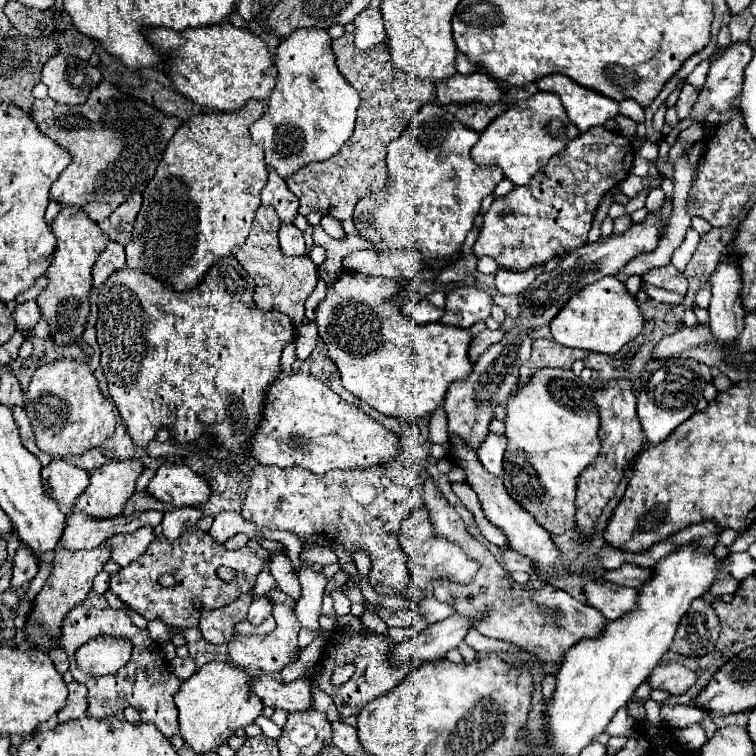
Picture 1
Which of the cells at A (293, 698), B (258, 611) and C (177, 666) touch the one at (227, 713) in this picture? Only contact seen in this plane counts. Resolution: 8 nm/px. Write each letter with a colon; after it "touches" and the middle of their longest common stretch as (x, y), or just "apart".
A: touches (254, 692)
B: apart
C: touches (190, 676)

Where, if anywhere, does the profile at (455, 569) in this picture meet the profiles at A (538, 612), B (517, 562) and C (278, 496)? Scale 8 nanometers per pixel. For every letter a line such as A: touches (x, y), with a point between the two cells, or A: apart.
A: touches (457, 546)
B: apart
C: touches (405, 554)

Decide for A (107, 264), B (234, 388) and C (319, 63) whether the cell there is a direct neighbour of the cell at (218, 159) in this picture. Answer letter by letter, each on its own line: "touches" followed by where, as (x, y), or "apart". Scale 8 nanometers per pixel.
A: touches (125, 257)
B: touches (171, 287)
C: touches (255, 141)

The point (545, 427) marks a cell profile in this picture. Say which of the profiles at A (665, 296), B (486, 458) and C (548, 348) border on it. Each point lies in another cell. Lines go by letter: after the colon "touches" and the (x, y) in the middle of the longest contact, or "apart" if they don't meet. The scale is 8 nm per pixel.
A: apart
B: touches (504, 454)
C: touches (531, 379)

